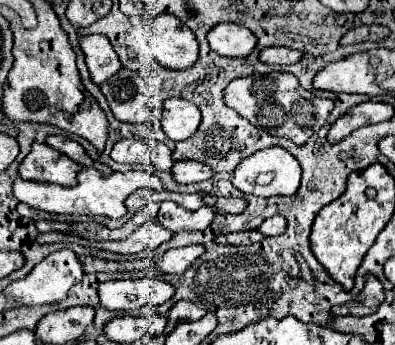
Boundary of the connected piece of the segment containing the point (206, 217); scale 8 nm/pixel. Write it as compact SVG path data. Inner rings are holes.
M163 201L159 209L159 223L169 229L171 233L179 231L203 231L211 225L215 219L215 211L211 207L201 207L195 213L187 211L185 207L179 207L177 203Z

